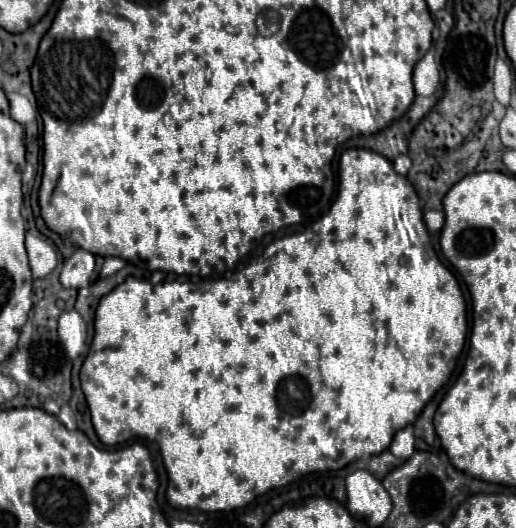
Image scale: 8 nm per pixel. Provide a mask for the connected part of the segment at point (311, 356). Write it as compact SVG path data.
M347 149L339 159L339 193L331 209L301 233L275 239L261 255L251 257L247 265L235 269L231 277L203 277L193 283L181 277L157 285L127 277L107 293L95 311L95 335L81 367L81 389L101 443L119 445L131 437L145 437L159 443L169 475L167 501L173 507L227 511L243 507L275 487L289 485L305 473L337 471L355 459L385 451L391 437L403 425L411 425L427 401L449 381L465 345L465 335L467 317L461 289L453 273L435 255L413 185L383 155L367 149Z

